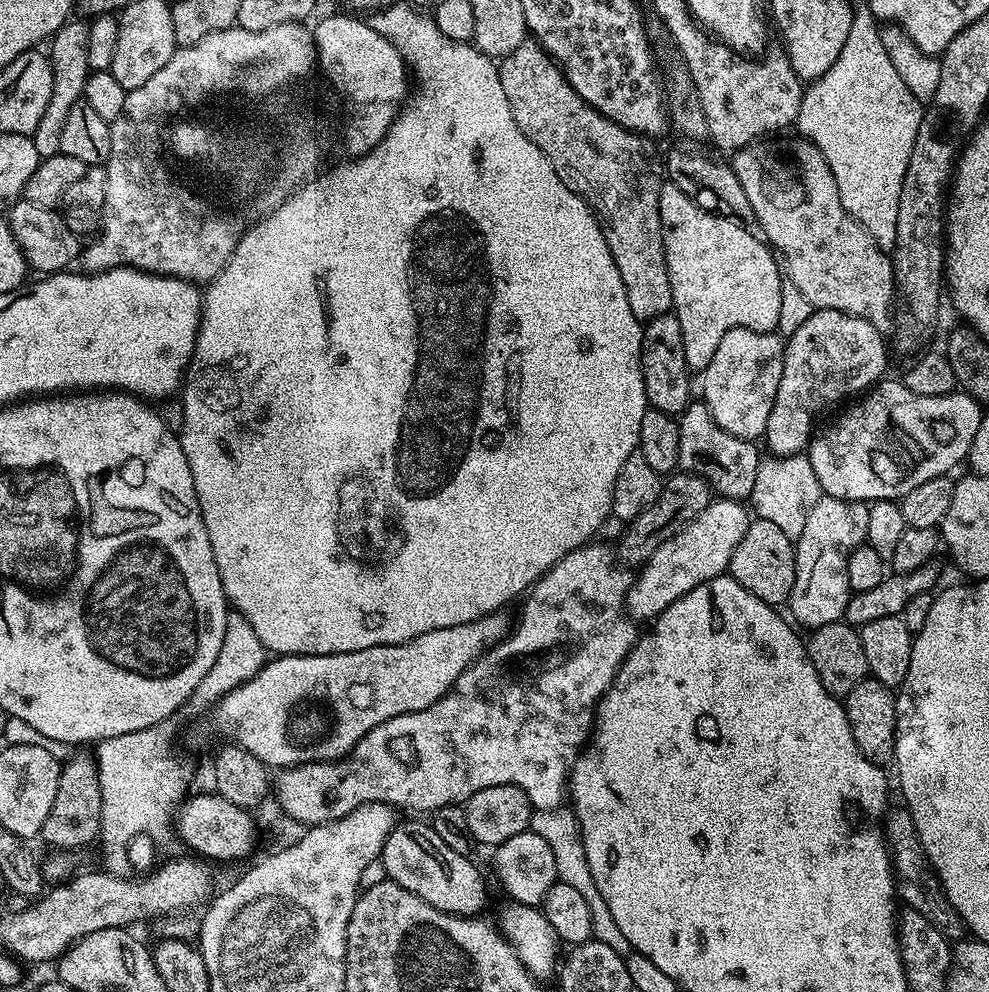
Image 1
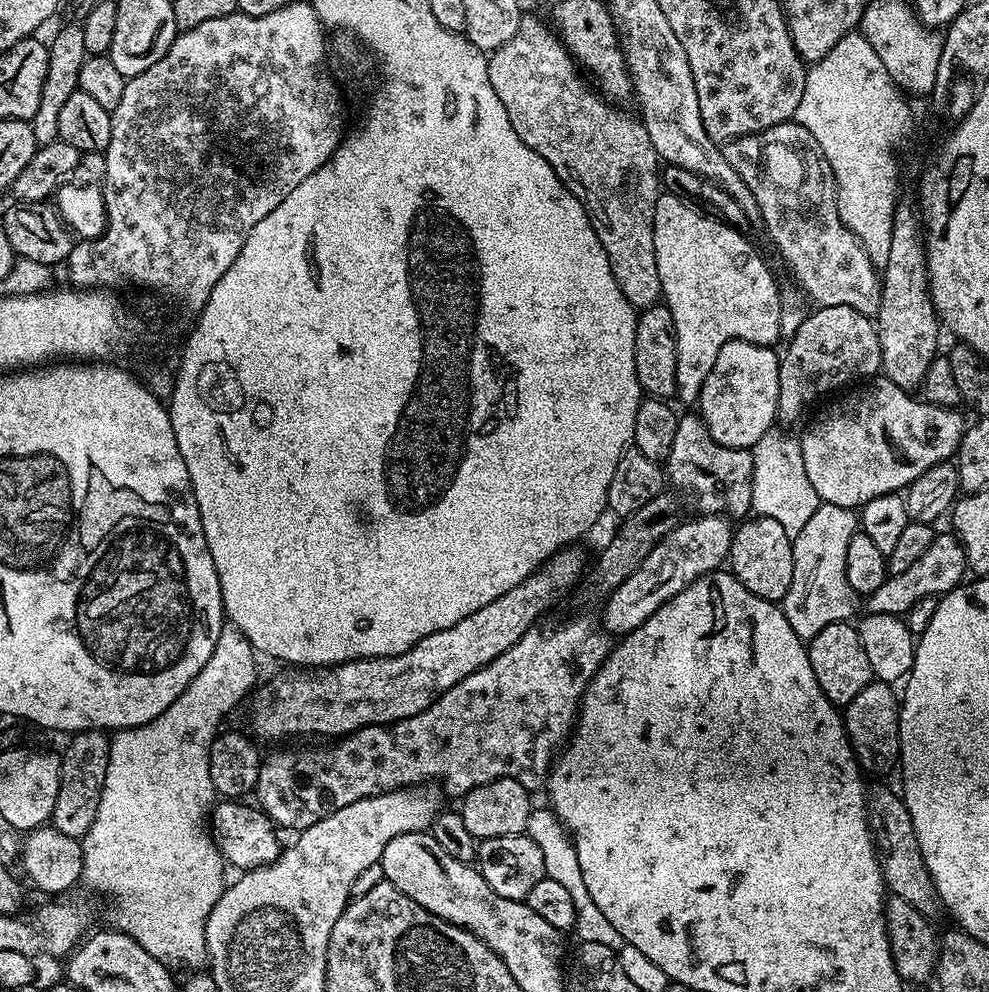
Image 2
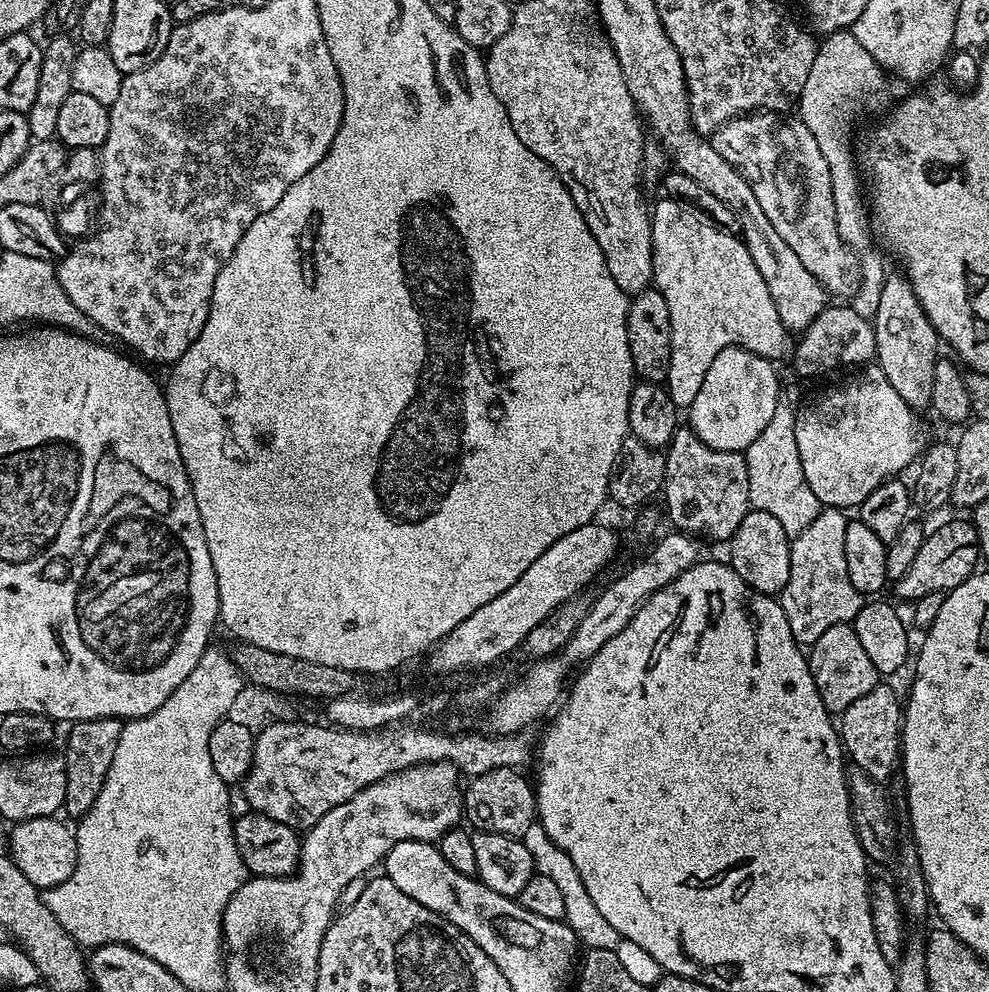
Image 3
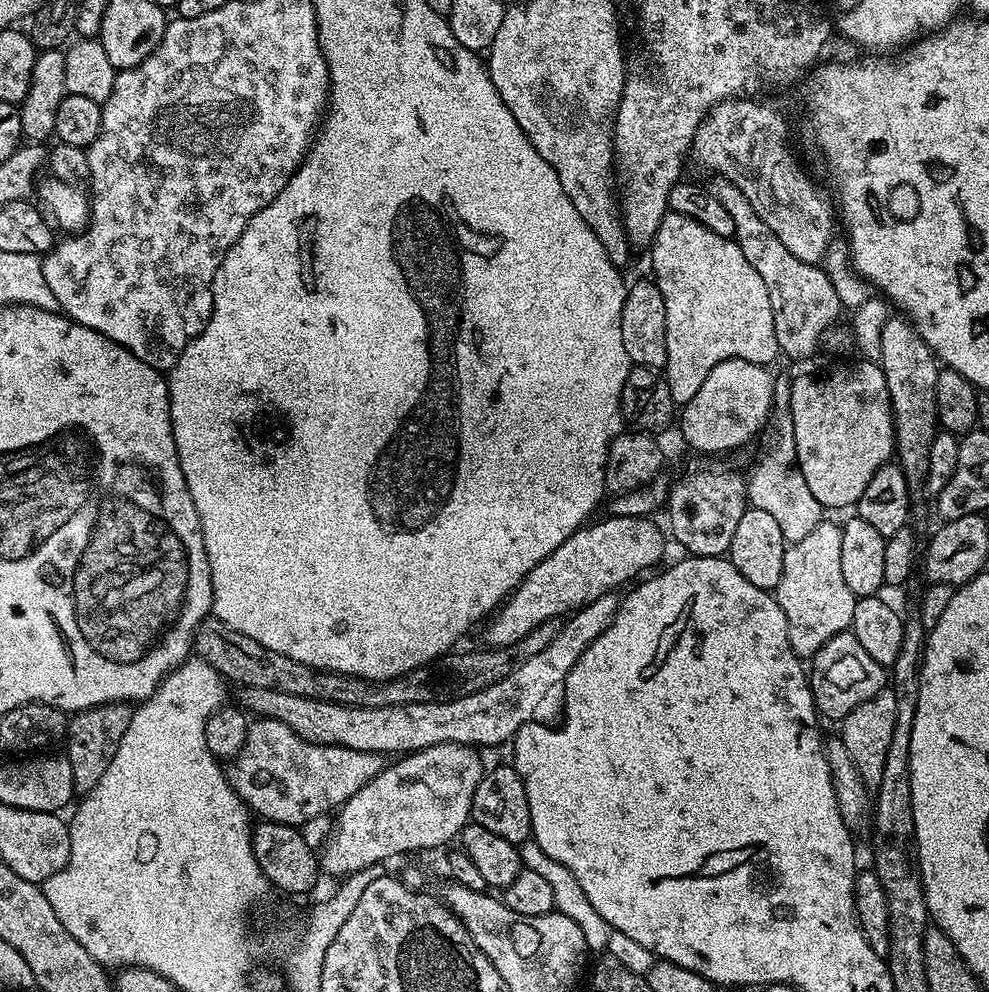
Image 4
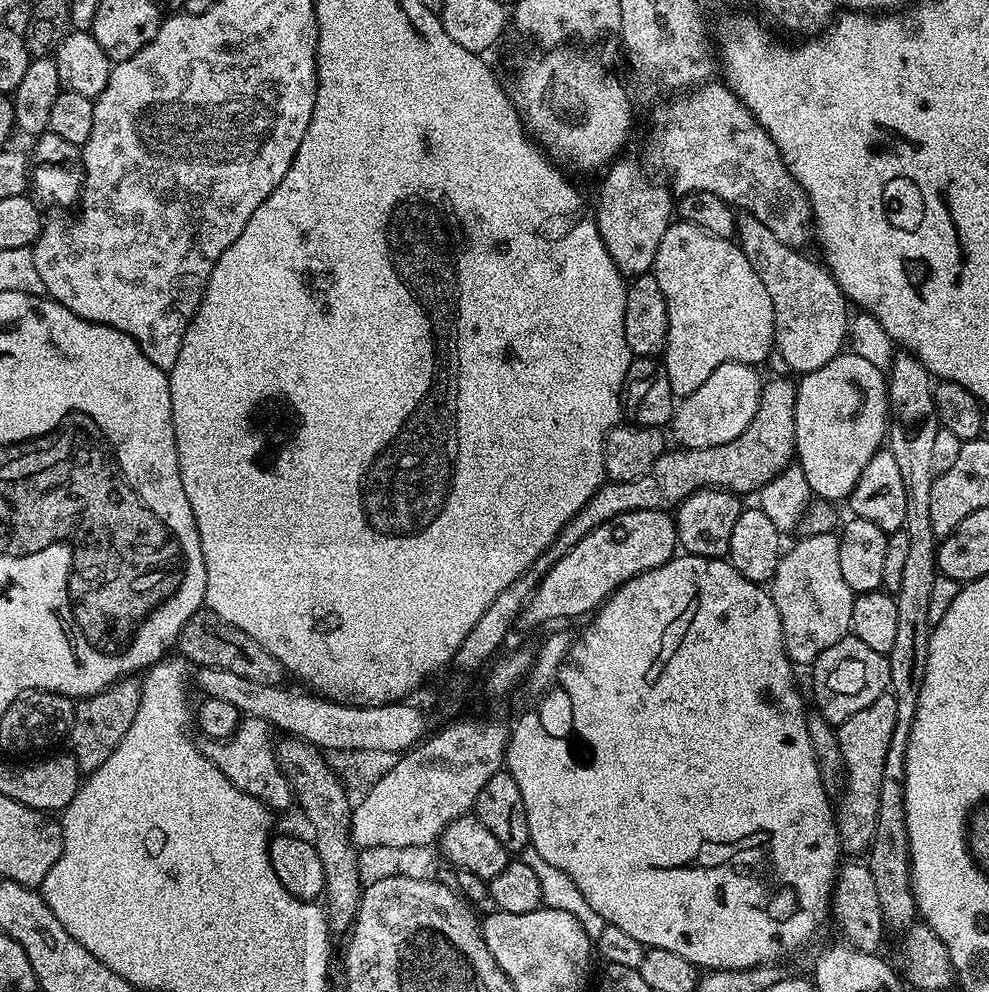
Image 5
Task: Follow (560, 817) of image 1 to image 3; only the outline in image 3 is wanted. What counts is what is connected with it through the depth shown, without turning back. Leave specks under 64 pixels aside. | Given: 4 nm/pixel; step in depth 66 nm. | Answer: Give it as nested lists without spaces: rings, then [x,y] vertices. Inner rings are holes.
[[[538,822],[532,824],[530,830],[526,830],[522,839],[526,850],[530,850],[530,858],[534,858],[536,872],[546,878],[551,878],[558,885],[558,891],[562,894],[562,902],[566,905],[563,922],[568,924],[579,943],[585,949],[615,948],[621,939],[618,930],[614,930],[614,926],[610,926],[610,922],[606,922],[605,916],[599,912],[598,906],[594,906],[594,901],[591,900],[586,886],[582,886],[582,878],[578,874],[578,870],[574,870],[574,862],[570,862],[570,856],[566,854],[566,850],[554,846],[550,834],[546,834],[546,830]]]

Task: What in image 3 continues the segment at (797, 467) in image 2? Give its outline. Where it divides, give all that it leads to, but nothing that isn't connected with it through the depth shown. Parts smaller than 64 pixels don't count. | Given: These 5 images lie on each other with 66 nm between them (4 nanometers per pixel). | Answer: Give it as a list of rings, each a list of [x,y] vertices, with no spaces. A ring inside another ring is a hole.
[[[784,369],[779,373],[781,392],[775,402],[774,415],[766,424],[766,429],[745,449],[747,474],[749,475],[750,506],[755,511],[773,514],[786,530],[789,538],[797,536],[817,517],[822,505],[802,469],[802,460],[798,455],[797,439],[794,435],[797,404],[788,388],[798,382],[793,369]]]

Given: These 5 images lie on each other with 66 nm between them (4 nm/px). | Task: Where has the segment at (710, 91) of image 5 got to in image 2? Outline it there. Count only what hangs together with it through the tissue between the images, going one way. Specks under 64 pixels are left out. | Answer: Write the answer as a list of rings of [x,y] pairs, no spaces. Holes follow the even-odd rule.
[[[789,122],[739,136],[723,145],[723,149],[724,157],[746,182],[750,194],[754,194],[754,202],[758,202],[762,228],[768,231],[769,238],[776,243],[777,250],[796,275],[797,282],[804,287],[805,294],[813,300],[813,305],[821,308],[850,306],[857,308],[863,316],[875,317],[880,306],[882,276],[860,240],[844,225],[838,214],[834,170],[830,170],[830,162],[826,162],[822,146],[814,142],[814,134],[810,134],[806,126]]]

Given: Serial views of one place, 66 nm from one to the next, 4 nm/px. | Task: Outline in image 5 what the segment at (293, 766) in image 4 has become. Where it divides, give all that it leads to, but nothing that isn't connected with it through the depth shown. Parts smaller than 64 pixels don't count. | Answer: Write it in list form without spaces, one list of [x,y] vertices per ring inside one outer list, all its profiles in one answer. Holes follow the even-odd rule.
[[[244,716],[233,736],[229,736],[227,740],[204,738],[199,741],[198,747],[200,753],[211,764],[218,766],[218,770],[222,770],[222,774],[226,774],[226,778],[230,778],[230,782],[238,786],[240,792],[258,798],[267,808],[273,810],[293,807],[292,787],[288,784],[288,779],[282,774],[276,761],[274,729],[262,718]]]

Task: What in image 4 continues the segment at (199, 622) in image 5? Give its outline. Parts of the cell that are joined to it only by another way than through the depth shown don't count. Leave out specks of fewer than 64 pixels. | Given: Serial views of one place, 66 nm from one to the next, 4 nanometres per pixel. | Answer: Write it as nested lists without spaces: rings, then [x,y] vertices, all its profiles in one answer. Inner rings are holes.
[[[206,618],[196,627],[192,647],[195,655],[210,662],[210,666],[214,666],[214,670],[218,670],[225,681],[232,683],[233,680],[240,684],[241,689],[278,690],[282,694],[298,694],[298,698],[329,700],[332,704],[344,704],[348,708],[377,708],[418,702],[446,702],[455,700],[457,696],[478,694],[478,690],[486,690],[486,686],[502,682],[502,678],[518,670],[522,662],[546,650],[546,646],[558,638],[563,625],[564,620],[560,618],[547,620],[505,648],[488,646],[485,652],[457,651],[455,654],[445,654],[439,660],[423,664],[393,680],[363,680],[357,676],[327,672],[302,662],[294,662],[294,658],[286,658],[286,654],[278,654],[278,650],[270,650],[254,638],[246,638],[246,634],[238,634],[238,630],[230,630],[226,622],[215,618]]]

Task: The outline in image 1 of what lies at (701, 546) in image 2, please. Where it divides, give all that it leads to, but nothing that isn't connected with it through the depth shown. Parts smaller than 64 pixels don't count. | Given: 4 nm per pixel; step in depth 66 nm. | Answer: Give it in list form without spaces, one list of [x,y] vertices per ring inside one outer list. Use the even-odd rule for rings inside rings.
[[[713,499],[708,508],[702,510],[702,514],[698,514],[698,518],[691,520],[677,536],[662,542],[662,546],[658,546],[658,550],[650,554],[650,558],[635,573],[632,585],[628,587],[628,596],[624,599],[624,607],[633,621],[651,622],[655,620],[662,614],[662,610],[666,610],[666,606],[678,602],[678,598],[694,590],[694,586],[708,584],[716,576],[723,576],[727,573],[730,558],[738,542],[742,542],[742,534],[746,534],[750,523],[749,509],[747,507],[744,509],[744,507],[745,505],[739,500]]]

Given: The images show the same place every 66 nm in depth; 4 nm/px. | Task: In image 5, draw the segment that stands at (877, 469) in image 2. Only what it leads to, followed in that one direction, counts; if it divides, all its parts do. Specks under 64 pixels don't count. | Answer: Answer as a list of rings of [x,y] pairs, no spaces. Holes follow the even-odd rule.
[[[853,354],[836,356],[826,366],[810,370],[799,377],[794,406],[796,454],[798,467],[809,483],[813,497],[824,502],[847,501],[852,495],[866,462],[881,451],[886,440],[886,376],[877,366]]]

